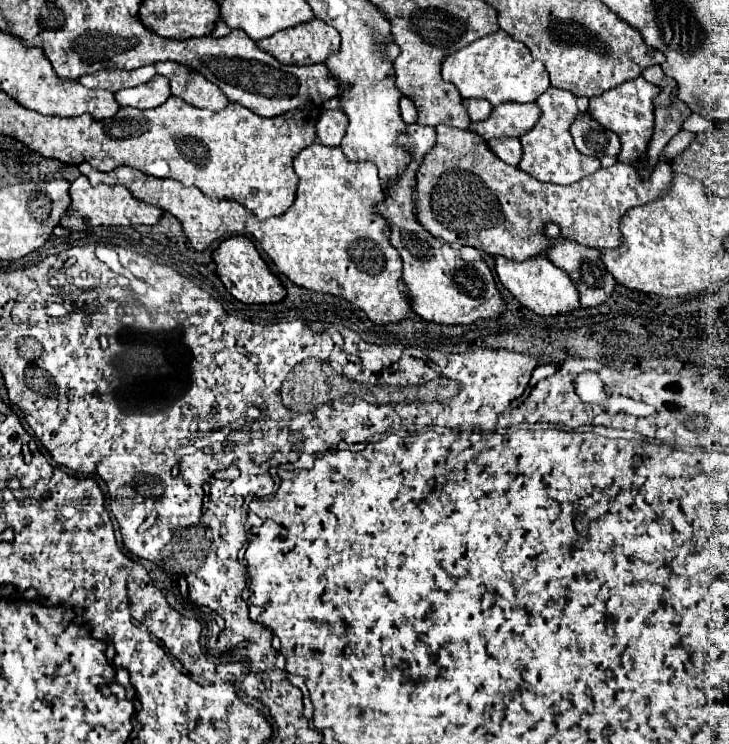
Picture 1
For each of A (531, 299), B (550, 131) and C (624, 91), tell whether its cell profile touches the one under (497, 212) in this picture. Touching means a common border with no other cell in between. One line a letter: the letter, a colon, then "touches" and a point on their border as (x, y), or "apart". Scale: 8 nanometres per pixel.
A: touches (516, 260)
B: touches (551, 181)
C: touches (628, 162)

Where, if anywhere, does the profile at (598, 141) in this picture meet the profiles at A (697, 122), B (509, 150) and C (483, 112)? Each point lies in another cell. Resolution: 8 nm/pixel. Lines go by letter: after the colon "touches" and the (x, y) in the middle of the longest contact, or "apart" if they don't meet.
A: apart
B: apart
C: apart

